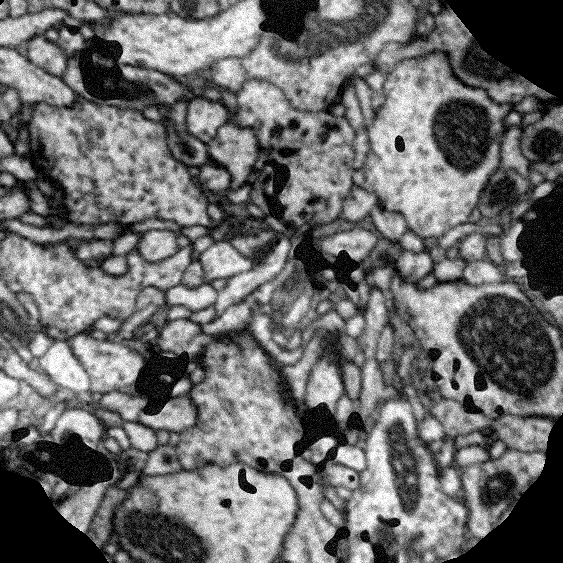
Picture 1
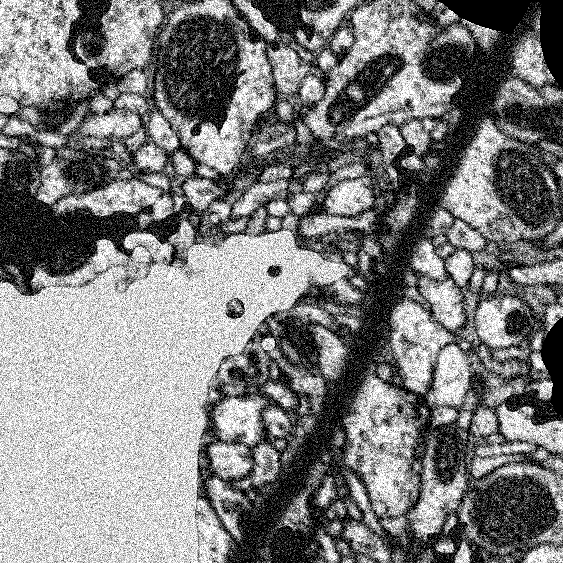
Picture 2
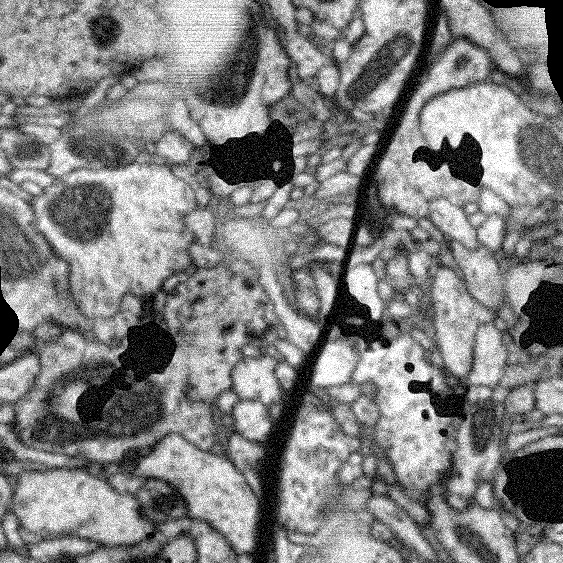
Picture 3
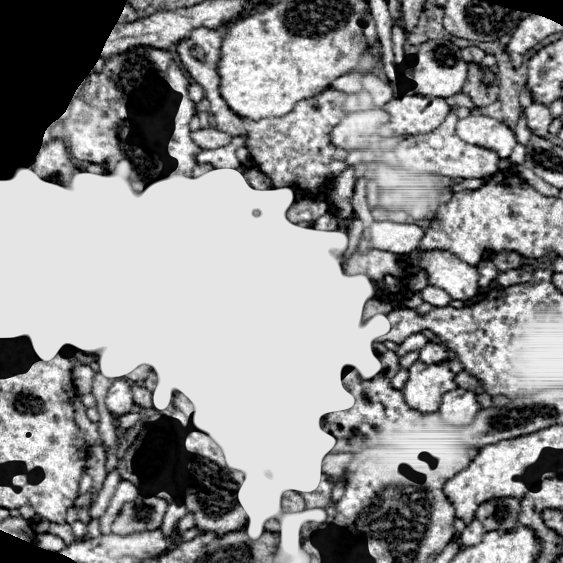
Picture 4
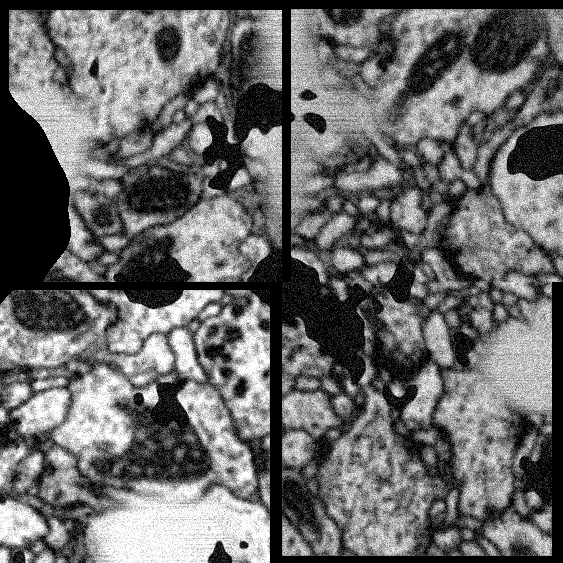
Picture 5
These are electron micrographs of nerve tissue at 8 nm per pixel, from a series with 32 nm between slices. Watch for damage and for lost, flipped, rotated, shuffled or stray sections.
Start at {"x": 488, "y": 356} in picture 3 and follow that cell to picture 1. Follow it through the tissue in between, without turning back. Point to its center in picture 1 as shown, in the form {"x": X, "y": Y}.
{"x": 57, "y": 362}

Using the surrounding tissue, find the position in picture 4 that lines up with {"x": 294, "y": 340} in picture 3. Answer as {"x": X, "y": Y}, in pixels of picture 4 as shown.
{"x": 401, "y": 335}

